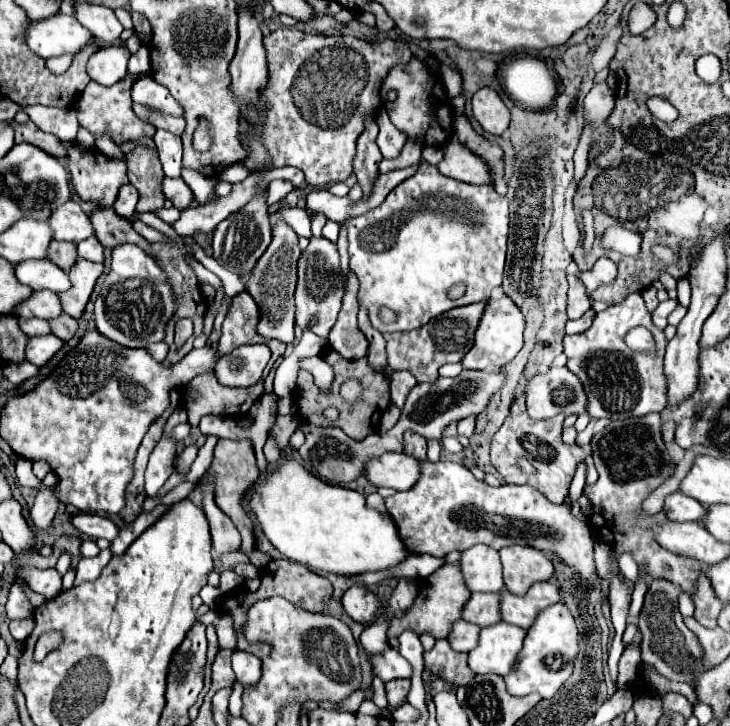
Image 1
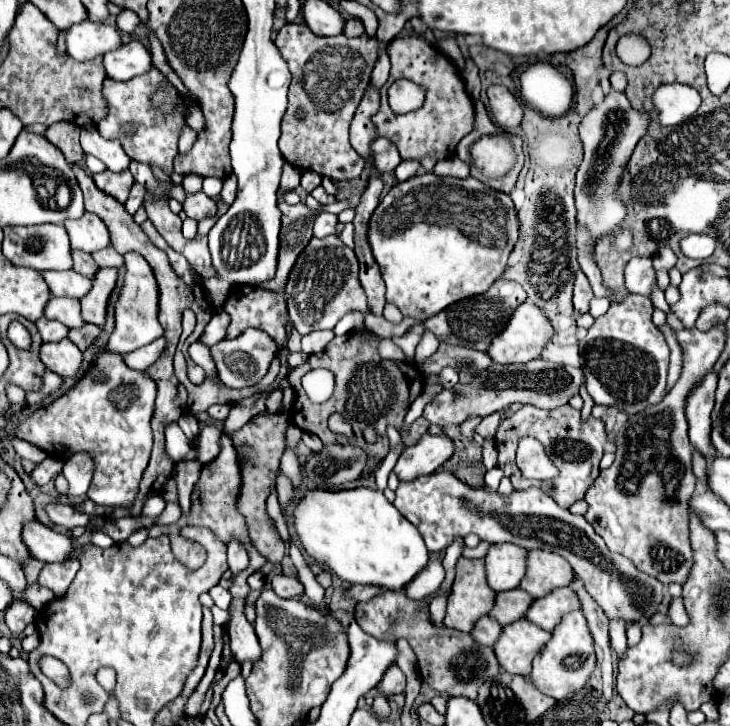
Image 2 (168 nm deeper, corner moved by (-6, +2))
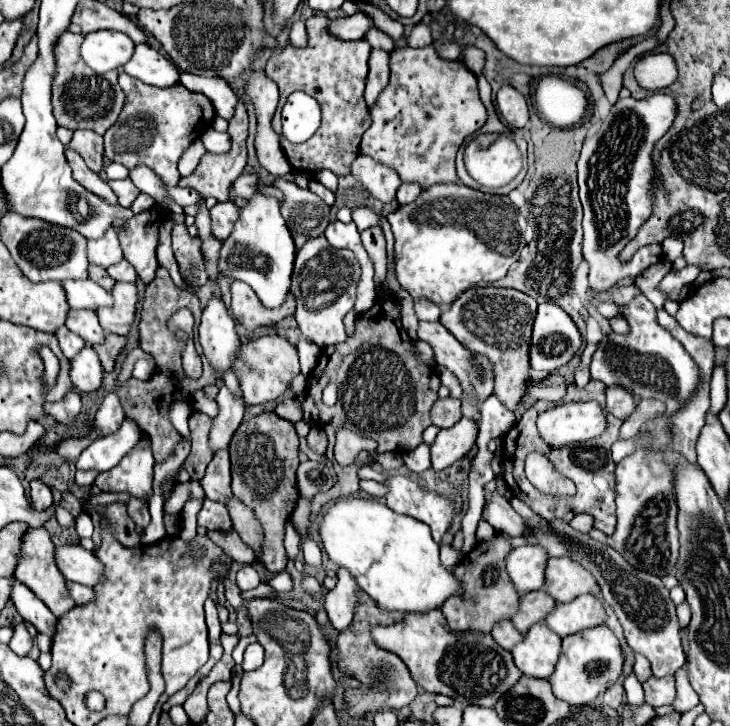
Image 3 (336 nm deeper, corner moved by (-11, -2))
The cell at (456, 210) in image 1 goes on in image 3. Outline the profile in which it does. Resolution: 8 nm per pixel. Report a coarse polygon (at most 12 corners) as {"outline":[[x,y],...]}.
{"outline":[[432,185],[388,215],[396,275],[448,307],[520,257],[506,195]]}

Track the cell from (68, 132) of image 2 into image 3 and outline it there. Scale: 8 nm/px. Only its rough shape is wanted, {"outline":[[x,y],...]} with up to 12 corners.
{"outline":[[74,131],[70,147],[86,165],[100,173],[104,167],[102,137]]}

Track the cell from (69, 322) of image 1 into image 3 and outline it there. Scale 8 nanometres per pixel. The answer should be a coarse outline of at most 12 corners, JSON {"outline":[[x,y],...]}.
{"outline":[[106,335],[100,347],[94,347],[106,373],[112,373],[116,357],[128,339]]}

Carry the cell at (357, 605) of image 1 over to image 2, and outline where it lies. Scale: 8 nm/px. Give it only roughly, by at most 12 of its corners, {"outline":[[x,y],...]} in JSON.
{"outline":[[403,591],[357,603],[355,621],[381,641],[405,637],[421,679],[475,699],[499,673],[491,647],[433,627]]}

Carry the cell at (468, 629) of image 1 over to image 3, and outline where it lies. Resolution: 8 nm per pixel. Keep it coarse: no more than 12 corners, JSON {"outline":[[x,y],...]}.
{"outline":[[510,621],[496,623],[492,637],[506,651],[518,643]]}

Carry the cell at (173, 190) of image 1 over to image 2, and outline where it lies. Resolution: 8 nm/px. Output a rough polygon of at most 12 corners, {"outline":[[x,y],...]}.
{"outline":[[203,191],[187,195],[183,211],[201,221],[217,213],[217,203]]}

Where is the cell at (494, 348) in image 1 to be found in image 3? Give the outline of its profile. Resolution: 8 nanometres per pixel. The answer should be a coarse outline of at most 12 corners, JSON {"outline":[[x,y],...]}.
{"outline":[[556,303],[538,307],[532,369],[554,373],[572,361],[582,335]]}

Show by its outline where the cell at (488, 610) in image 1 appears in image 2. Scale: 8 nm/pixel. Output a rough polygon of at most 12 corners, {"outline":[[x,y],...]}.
{"outline":[[523,589],[497,593],[489,611],[499,625],[525,617],[533,597]]}

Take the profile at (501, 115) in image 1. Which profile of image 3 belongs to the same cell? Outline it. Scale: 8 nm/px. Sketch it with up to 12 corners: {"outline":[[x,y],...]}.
{"outline":[[504,85],[496,97],[510,127],[528,125],[528,103],[520,91]]}

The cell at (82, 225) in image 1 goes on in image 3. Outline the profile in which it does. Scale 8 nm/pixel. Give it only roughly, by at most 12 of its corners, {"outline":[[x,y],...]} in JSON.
{"outline":[[116,229],[88,241],[90,263],[108,269],[120,263]]}

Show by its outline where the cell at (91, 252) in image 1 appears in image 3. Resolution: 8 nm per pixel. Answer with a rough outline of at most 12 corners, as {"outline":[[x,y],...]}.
{"outline":[[128,261],[108,267],[112,279],[136,283],[134,267]]}

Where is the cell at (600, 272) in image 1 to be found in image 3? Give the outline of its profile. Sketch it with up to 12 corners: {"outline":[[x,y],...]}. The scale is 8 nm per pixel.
{"outline":[[644,295],[624,305],[628,337],[608,335],[592,379],[688,403],[700,369]]}

